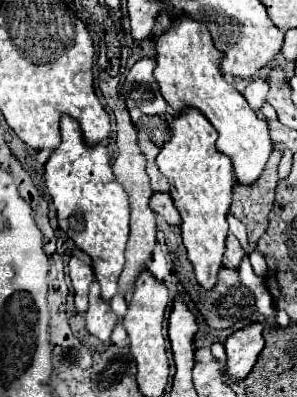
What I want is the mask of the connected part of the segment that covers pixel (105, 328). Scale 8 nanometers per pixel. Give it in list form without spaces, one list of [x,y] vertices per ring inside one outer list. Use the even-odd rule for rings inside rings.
[[[93,282],[89,288],[89,308],[85,312],[85,318],[87,318],[87,330],[101,342],[109,342],[111,332],[117,324],[117,316],[111,312],[109,302],[101,300],[97,282]]]

